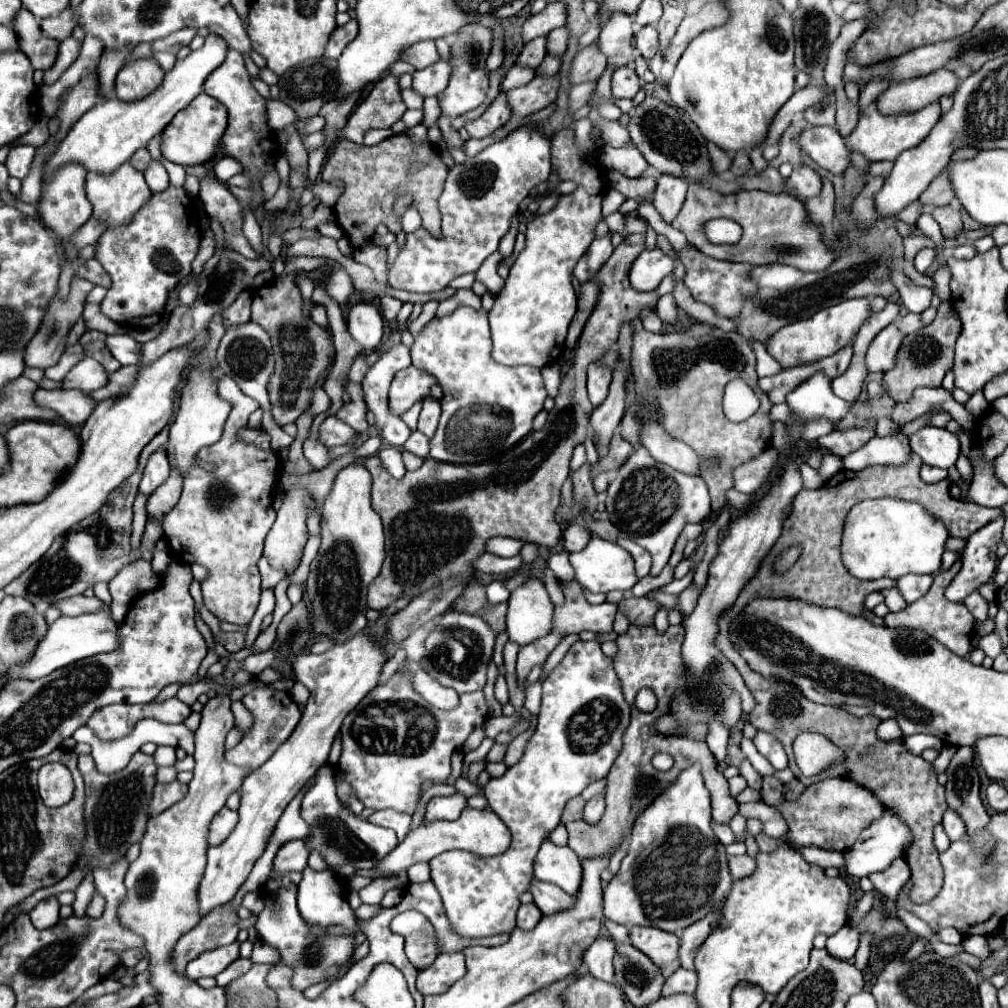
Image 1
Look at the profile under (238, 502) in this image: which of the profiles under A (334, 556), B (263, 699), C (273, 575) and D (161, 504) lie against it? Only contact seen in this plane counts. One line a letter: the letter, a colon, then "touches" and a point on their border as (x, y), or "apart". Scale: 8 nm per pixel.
A: apart
B: apart
C: touches (259, 571)
D: touches (175, 503)

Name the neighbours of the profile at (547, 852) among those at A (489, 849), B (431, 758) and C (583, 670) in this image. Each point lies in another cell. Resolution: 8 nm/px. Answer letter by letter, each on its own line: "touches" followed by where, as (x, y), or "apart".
A: apart
B: apart
C: touches (536, 856)

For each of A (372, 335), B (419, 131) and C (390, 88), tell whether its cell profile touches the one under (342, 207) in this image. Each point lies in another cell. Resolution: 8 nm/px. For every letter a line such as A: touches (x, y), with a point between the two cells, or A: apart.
A: apart
B: touches (413, 143)
C: touches (353, 141)

